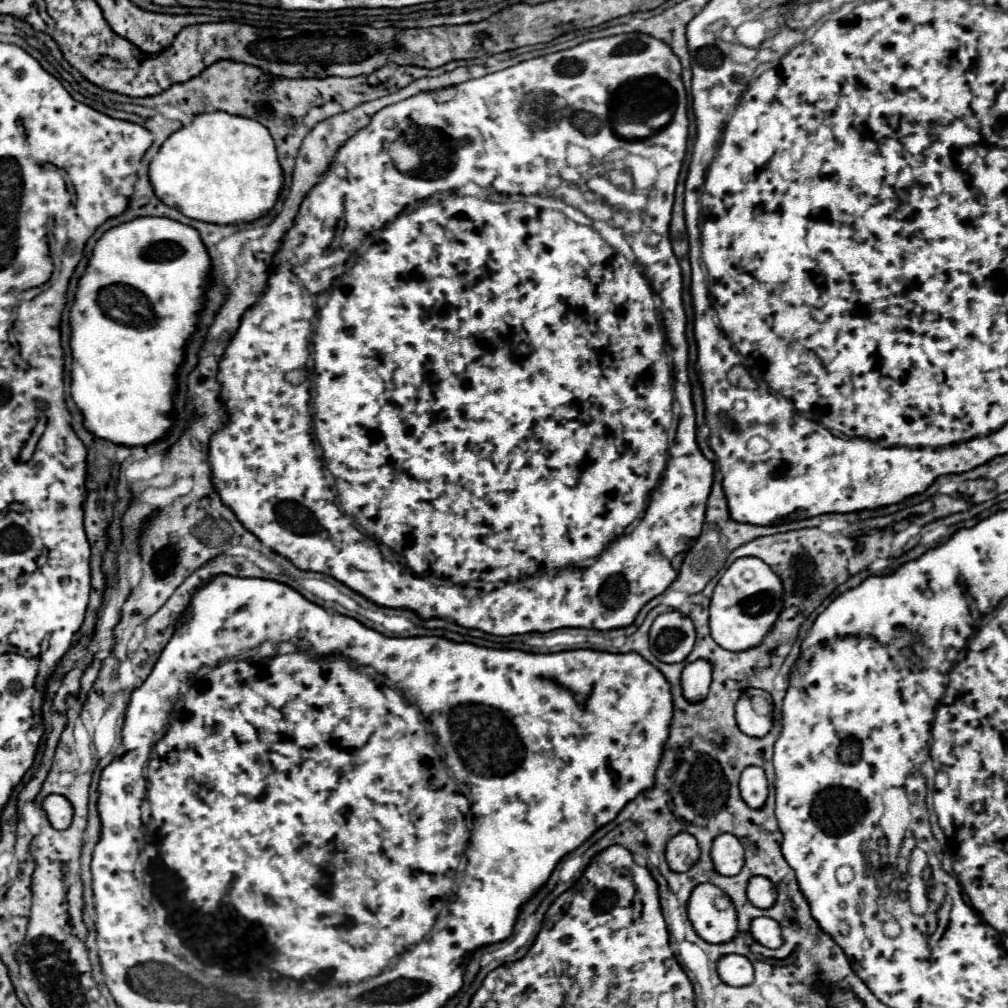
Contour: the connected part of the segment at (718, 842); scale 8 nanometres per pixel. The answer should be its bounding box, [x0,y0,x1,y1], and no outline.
[711,834,745,876]

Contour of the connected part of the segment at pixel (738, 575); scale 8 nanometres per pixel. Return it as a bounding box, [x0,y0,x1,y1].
[709,558,785,652]

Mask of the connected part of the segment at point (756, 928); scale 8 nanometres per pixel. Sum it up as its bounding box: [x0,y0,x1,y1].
[751,918,783,948]

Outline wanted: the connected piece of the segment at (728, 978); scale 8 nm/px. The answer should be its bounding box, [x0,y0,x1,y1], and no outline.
[717,954,755,986]

